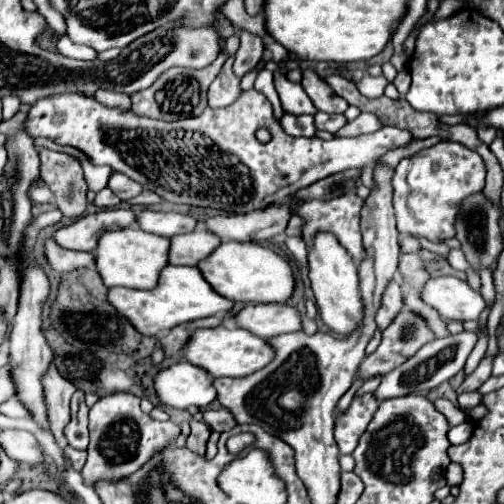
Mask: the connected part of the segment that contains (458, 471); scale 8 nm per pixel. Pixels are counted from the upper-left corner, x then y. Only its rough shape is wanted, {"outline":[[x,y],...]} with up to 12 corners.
{"outline":[[459,463],[447,467],[447,483],[457,485],[463,481]]}

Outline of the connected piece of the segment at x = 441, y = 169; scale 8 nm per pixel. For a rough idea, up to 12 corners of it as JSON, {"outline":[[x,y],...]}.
{"outline":[[441,141],[395,167],[399,233],[455,235],[485,165]]}

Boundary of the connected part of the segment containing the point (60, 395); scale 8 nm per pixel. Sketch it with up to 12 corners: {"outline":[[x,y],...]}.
{"outline":[[51,365],[43,379],[51,433],[61,449],[75,385]]}

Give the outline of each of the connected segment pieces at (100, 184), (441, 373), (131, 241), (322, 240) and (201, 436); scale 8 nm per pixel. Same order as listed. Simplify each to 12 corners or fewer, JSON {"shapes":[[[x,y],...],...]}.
{"shapes":[[[89,157],[79,159],[91,191],[101,191],[111,169],[93,165]],[[475,333],[423,345],[387,373],[379,401],[429,391],[465,367]],[[105,231],[93,251],[105,287],[151,289],[167,237]],[[331,233],[309,249],[323,323],[349,337],[363,317],[357,265]],[[191,421],[187,447],[205,455],[209,429],[205,423]]]}

